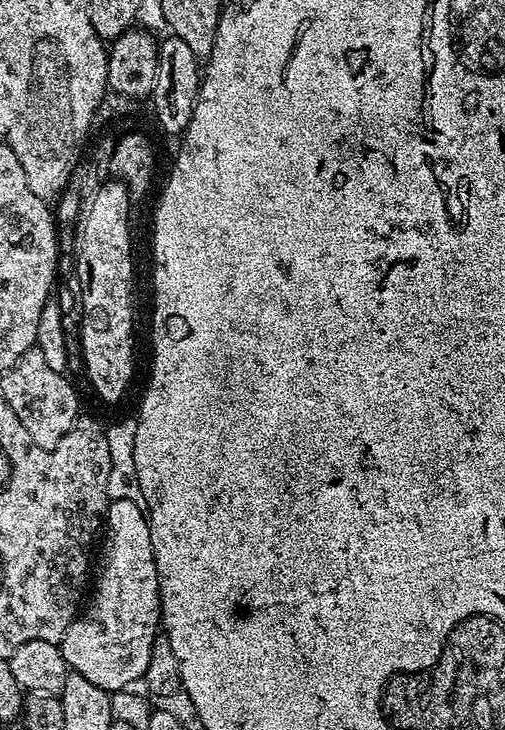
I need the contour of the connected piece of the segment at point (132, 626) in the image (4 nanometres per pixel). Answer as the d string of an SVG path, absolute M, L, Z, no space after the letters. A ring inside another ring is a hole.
M113 500L109 503L106 513L106 532L108 528L108 537L104 540L104 565L100 568L100 577L96 580L96 589L91 589L90 599L87 601L86 607L83 609L82 615L72 621L72 625L66 630L66 634L60 640L60 652L66 658L69 669L78 674L82 674L82 678L86 678L88 682L94 682L94 686L98 686L102 690L106 690L109 694L117 694L123 688L128 688L132 683L143 681L146 674L146 665L150 662L150 650L154 646L156 637L162 628L160 619L160 587L158 586L158 570L154 562L154 546L150 542L150 526L148 525L147 511L137 501L134 500Z

